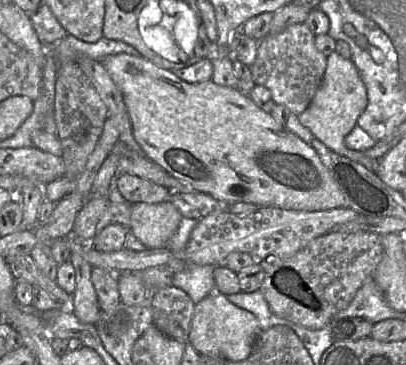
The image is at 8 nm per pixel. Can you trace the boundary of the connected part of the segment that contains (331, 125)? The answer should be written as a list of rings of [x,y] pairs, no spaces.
[[[334,51],[327,56],[326,70],[315,96],[307,109],[298,114],[298,119],[328,148],[376,173],[376,166],[380,159],[372,159],[363,151],[352,150],[345,145],[345,137],[357,124],[359,116],[365,111],[367,105],[367,89],[356,65],[351,59],[343,58]]]

